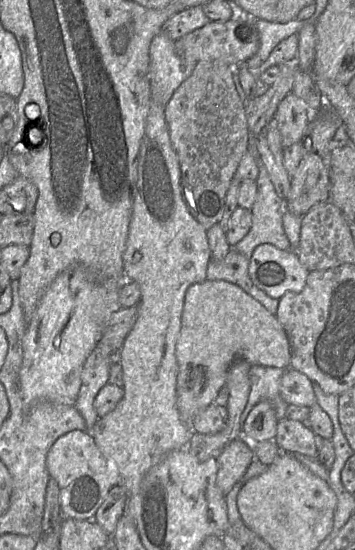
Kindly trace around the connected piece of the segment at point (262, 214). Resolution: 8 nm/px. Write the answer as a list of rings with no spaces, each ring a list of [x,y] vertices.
[[[249,132],[248,151],[258,159],[259,174],[256,179],[258,193],[251,208],[252,226],[247,235],[233,246],[235,250],[251,257],[255,248],[263,243],[287,250],[290,241],[283,228],[283,216],[286,212],[285,200],[275,190],[265,164],[262,162],[256,137]]]

